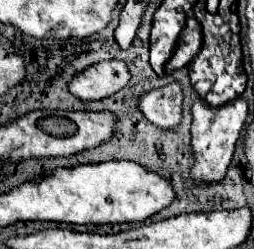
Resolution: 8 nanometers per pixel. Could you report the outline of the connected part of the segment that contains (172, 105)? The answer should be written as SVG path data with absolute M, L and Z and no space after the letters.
M178 83L150 89L138 99L140 113L156 127L170 129L182 121L182 89Z

